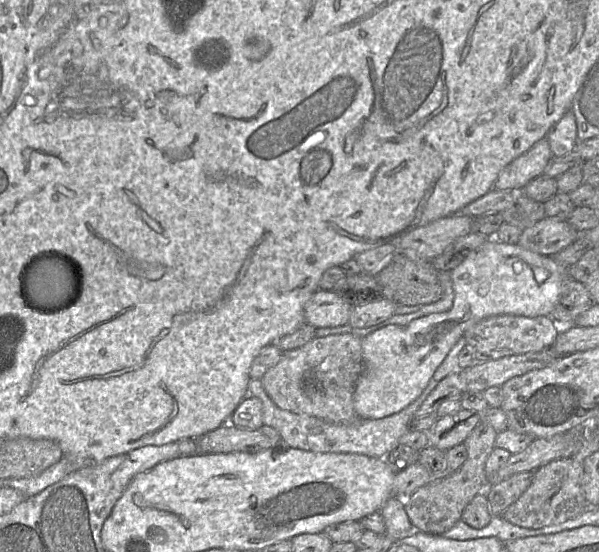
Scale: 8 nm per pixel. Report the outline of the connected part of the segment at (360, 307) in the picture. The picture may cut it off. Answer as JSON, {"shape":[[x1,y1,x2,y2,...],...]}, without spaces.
{"shape":[[374,297,365,303,352,306,348,324,354,328,365,328,389,319,395,313,396,304,384,297]]}

